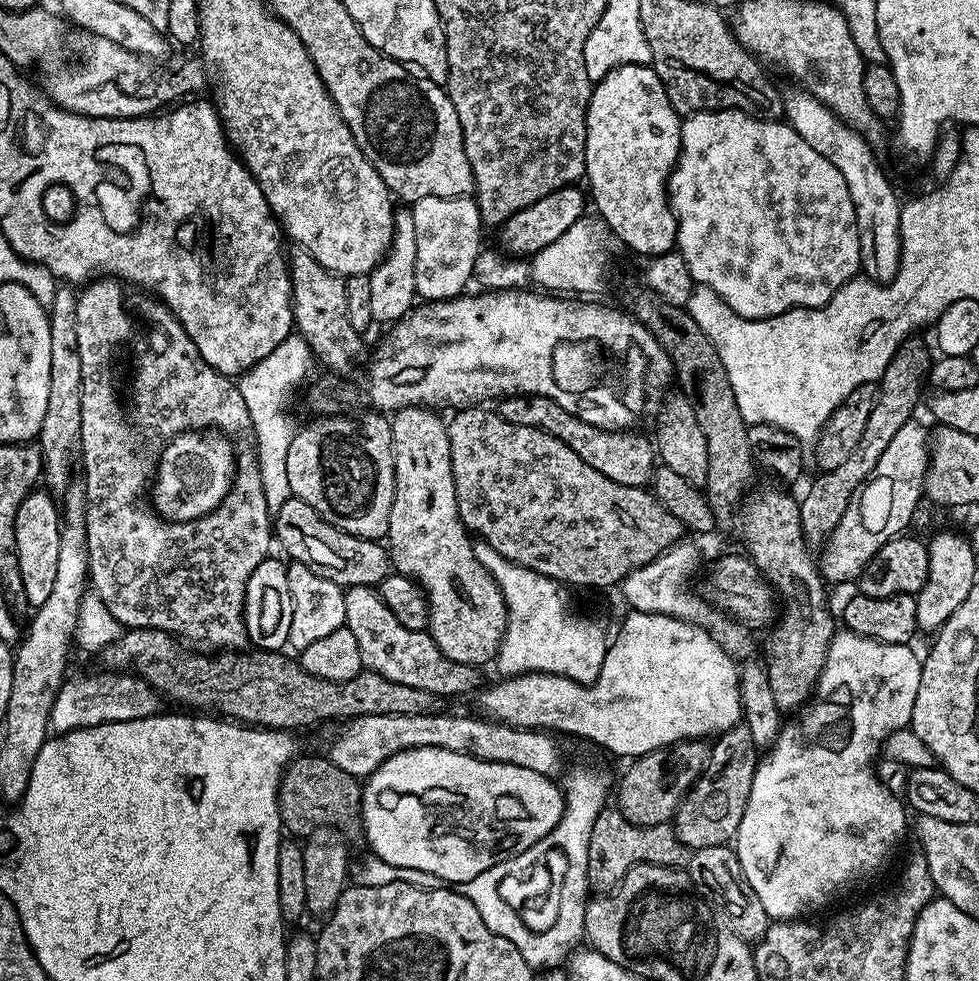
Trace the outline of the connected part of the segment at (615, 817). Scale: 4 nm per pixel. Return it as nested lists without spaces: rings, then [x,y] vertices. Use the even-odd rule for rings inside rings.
[[[606,806],[598,818],[594,818],[594,830],[590,830],[588,879],[597,893],[604,894],[615,889],[620,879],[636,864],[657,864],[684,870],[687,869],[692,854],[693,849],[680,841],[671,823],[634,826],[620,813],[619,807]]]

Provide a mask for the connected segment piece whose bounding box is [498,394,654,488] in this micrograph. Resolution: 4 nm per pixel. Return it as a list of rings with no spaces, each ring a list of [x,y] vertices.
[[[509,394],[503,397],[499,404],[500,417],[506,422],[514,422],[518,426],[530,426],[546,434],[554,434],[554,438],[566,442],[566,446],[570,446],[570,450],[574,450],[574,454],[578,454],[582,462],[594,466],[598,474],[606,474],[606,478],[614,482],[622,482],[622,486],[635,488],[644,488],[651,481],[654,471],[654,444],[649,437],[647,440],[646,437],[632,432],[633,430],[590,426],[582,422],[582,418],[562,410],[562,406],[558,406],[558,402],[554,402],[548,396]]]

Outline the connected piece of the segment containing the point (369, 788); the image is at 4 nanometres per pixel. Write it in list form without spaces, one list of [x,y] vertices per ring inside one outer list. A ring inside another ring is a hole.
[[[411,748],[386,758],[386,762],[382,762],[382,766],[378,766],[378,770],[374,770],[363,785],[359,814],[359,819],[364,820],[364,836],[368,839],[370,846],[368,848],[372,854],[383,862],[389,863],[390,866],[410,867],[436,874],[440,878],[444,878],[449,886],[468,883],[471,879],[477,878],[483,871],[490,870],[495,864],[522,855],[526,849],[535,846],[540,839],[546,838],[546,834],[550,834],[554,830],[554,826],[558,826],[562,817],[564,817],[564,793],[561,785],[553,777],[534,774],[534,770],[522,770],[522,766],[486,762],[473,756],[441,748]]]

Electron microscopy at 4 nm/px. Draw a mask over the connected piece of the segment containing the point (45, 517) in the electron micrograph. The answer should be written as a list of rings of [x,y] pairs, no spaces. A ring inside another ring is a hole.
[[[33,490],[16,515],[16,549],[18,550],[18,570],[22,574],[24,600],[32,603],[33,609],[40,608],[54,590],[54,577],[58,575],[58,546],[62,527],[62,512],[48,490]]]

